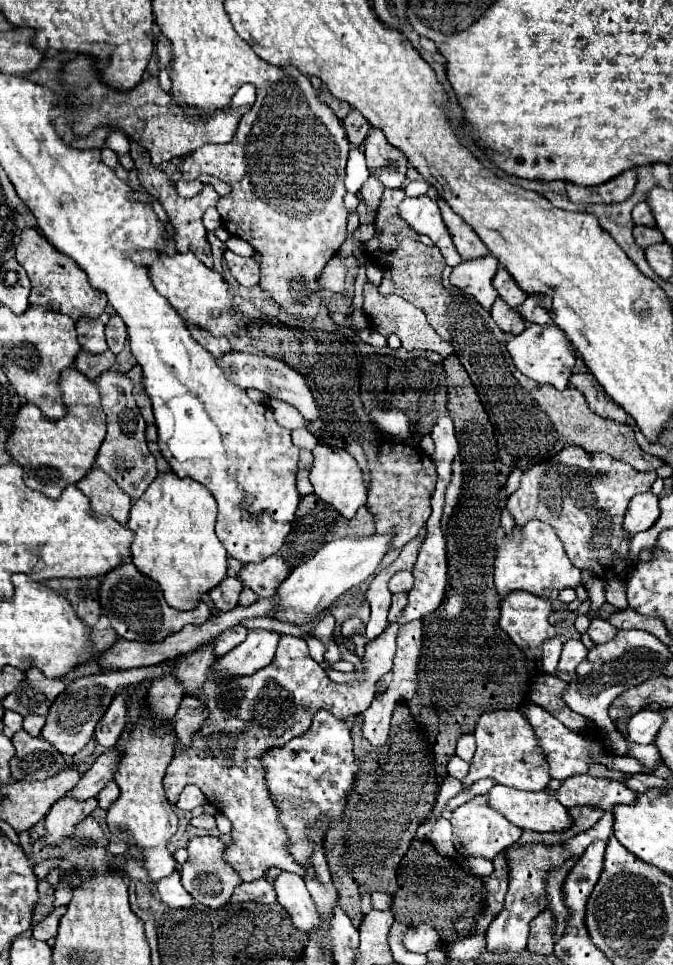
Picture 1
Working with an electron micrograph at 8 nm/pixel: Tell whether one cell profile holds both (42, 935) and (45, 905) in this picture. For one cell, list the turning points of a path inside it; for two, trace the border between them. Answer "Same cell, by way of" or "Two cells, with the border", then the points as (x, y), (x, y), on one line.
Two cells, with the border (32, 924), (37, 924), (41, 923), (41, 921), (44, 921), (45, 917), (47, 917), (48, 914), (51, 914), (54, 908)

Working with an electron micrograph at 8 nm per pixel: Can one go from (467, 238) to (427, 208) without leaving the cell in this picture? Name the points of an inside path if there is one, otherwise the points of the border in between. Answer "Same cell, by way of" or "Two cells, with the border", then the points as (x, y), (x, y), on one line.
Two cells, with the border (436, 199), (443, 216), (443, 221), (453, 238), (453, 243), (464, 260)

